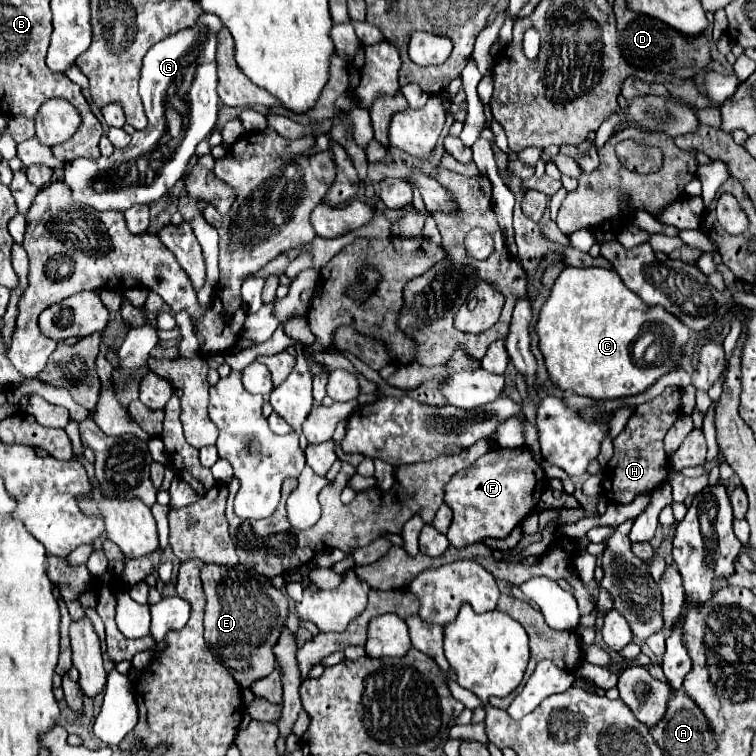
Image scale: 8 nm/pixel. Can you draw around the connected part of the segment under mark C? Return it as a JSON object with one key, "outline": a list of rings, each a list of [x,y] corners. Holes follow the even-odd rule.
{"outline":[[[566,267],[552,287],[536,327],[540,335],[540,351],[546,359],[552,383],[562,391],[570,389],[592,399],[620,399],[644,393],[654,381],[678,367],[684,355],[684,345],[692,335],[692,331],[676,315],[670,315],[664,307],[648,307],[640,295],[622,283],[614,269],[602,267]],[[646,333],[650,333],[654,341],[644,355],[634,357],[634,343]]]}

